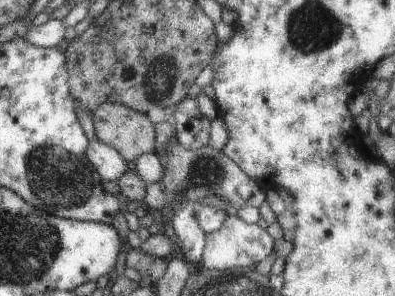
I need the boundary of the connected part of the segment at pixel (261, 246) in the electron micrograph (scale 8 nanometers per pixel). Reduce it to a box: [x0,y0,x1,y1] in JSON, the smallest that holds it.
[200,210,273,270]

